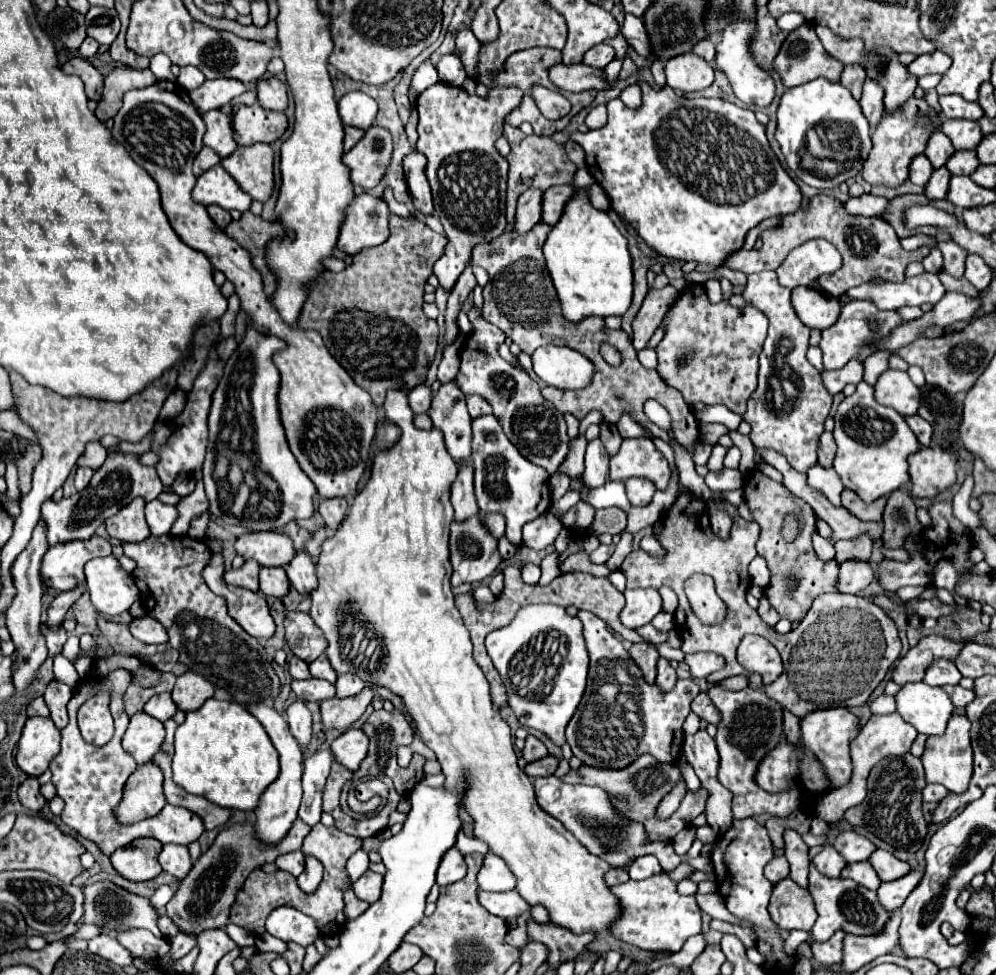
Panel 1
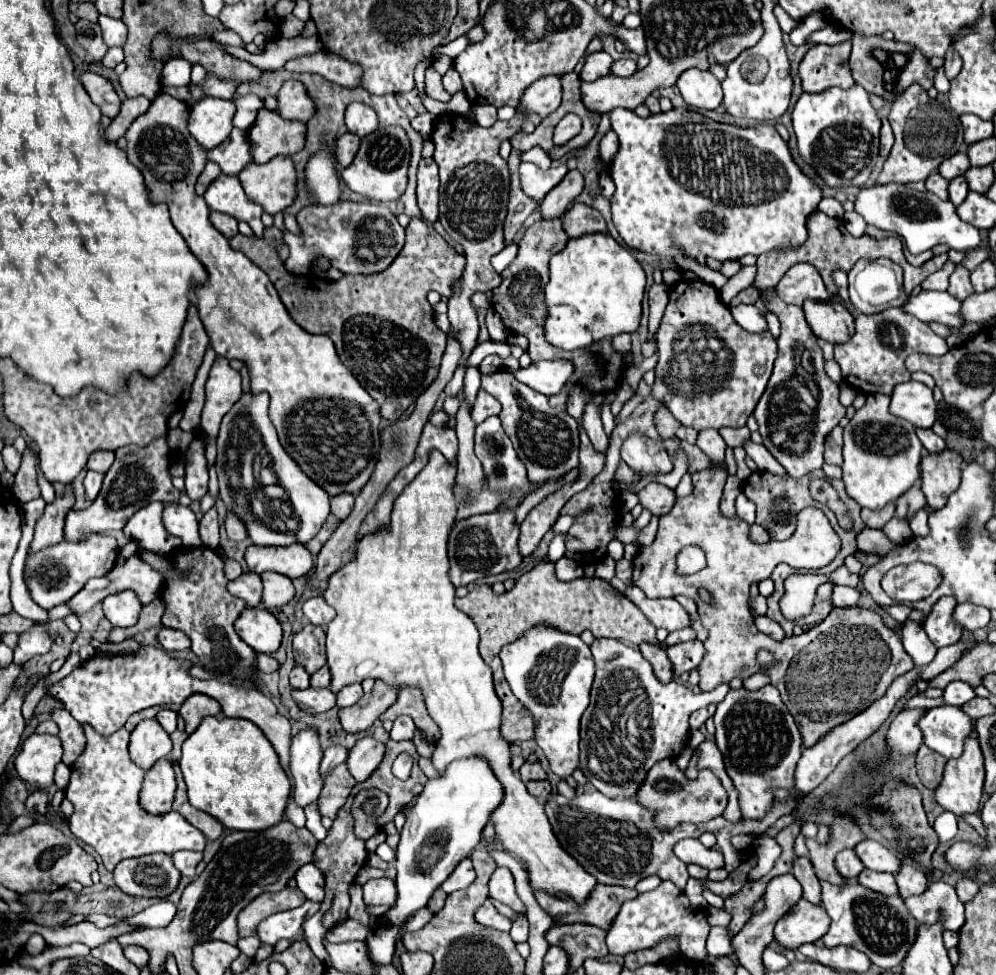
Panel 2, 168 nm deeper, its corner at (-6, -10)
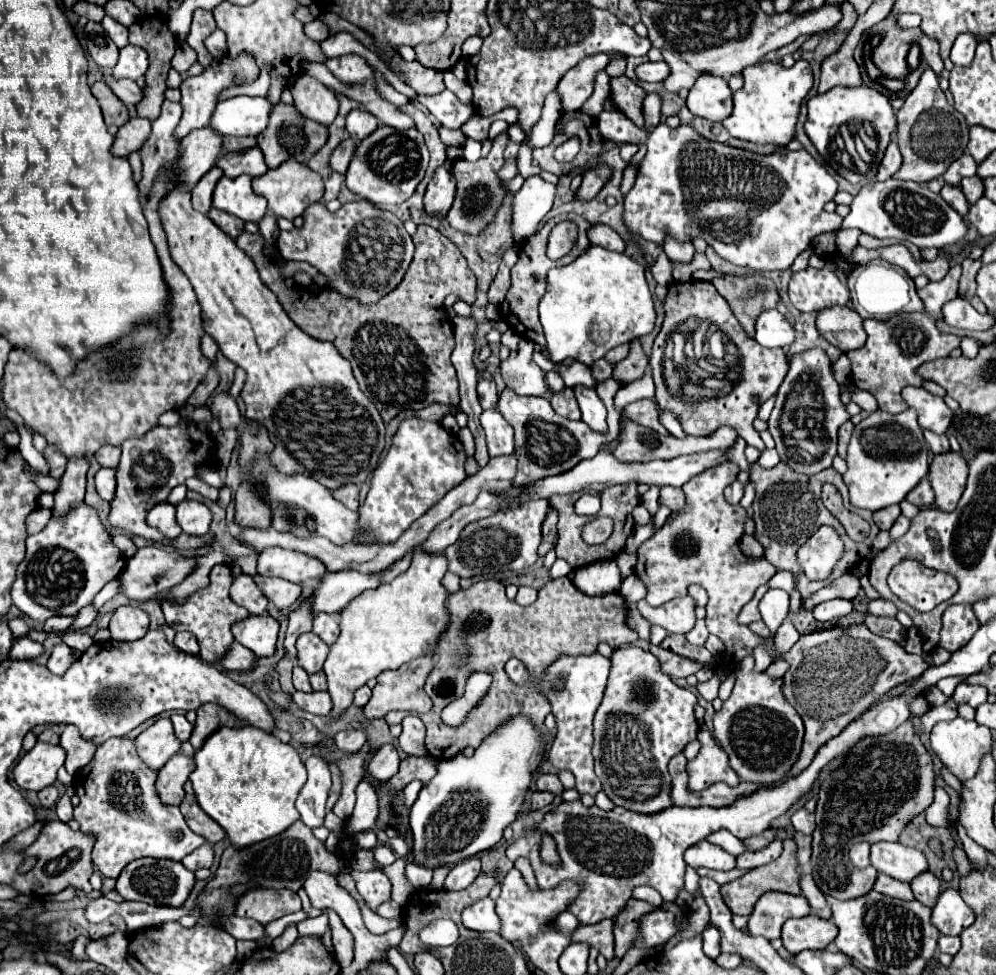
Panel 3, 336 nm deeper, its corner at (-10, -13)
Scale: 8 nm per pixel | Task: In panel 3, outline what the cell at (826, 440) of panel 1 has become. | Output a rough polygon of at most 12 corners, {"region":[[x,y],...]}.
{"region":[[847,421],[839,429],[839,455],[847,455],[853,423]]}

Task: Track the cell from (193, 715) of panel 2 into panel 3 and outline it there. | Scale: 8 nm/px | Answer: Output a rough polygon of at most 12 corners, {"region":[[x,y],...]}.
{"region":[[215,703],[197,709],[189,743],[199,749],[221,725],[235,727],[237,717]]}

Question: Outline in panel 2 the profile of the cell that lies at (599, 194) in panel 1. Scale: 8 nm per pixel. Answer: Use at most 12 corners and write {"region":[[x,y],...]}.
{"region":[[575,202],[563,216],[569,238],[607,232],[599,210]]}

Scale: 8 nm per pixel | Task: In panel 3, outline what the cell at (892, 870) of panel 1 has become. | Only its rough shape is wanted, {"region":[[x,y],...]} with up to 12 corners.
{"region":[[933,873],[911,881],[915,899],[935,907],[941,881]]}

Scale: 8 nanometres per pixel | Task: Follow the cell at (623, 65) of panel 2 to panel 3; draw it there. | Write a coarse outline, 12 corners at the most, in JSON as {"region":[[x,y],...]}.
{"region":[[647,61],[635,71],[641,81],[663,81],[669,75],[665,61]]}

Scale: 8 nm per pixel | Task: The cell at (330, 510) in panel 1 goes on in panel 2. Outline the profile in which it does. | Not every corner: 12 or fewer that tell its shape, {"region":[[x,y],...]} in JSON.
{"region":[[351,494],[331,498],[331,514],[339,522],[351,514],[355,498]]}

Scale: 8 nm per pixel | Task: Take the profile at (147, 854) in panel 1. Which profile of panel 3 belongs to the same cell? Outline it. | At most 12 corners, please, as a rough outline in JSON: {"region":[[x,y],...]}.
{"region":[[171,859],[131,861],[117,877],[125,901],[181,907],[195,875]]}

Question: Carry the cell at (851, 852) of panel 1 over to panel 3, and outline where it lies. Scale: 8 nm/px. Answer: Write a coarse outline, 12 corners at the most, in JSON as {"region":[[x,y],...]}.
{"region":[[889,841],[871,845],[871,865],[905,883],[929,869],[919,849]]}

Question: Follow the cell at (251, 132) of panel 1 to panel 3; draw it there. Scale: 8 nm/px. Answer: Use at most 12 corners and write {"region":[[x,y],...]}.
{"region":[[277,103],[257,135],[269,169],[307,163],[327,143],[325,125]]}

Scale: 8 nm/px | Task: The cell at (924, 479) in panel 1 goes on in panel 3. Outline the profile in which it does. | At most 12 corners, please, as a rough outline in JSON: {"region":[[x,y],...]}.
{"region":[[961,453],[935,455],[929,481],[935,505],[953,511],[965,491]]}

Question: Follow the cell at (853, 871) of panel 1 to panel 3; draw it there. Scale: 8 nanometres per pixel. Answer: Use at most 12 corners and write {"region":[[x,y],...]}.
{"region":[[879,875],[875,891],[913,901],[909,883]]}

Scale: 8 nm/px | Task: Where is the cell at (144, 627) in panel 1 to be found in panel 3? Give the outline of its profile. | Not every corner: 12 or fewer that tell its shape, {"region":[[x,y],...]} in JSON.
{"region":[[177,633],[175,647],[185,653],[199,653],[191,633]]}

